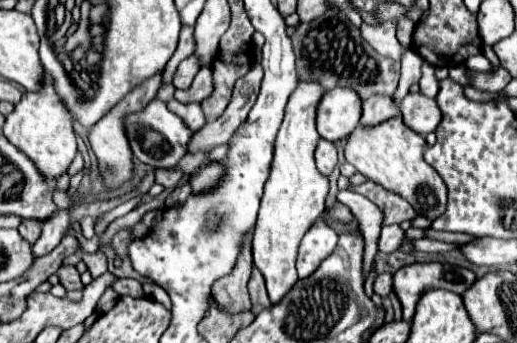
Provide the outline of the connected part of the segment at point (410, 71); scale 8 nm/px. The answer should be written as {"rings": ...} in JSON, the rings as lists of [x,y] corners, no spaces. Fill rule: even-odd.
{"rings":[[[411,47],[401,55],[401,79],[399,79],[399,87],[395,91],[395,101],[397,103],[403,99],[403,95],[409,93],[409,87],[415,81],[419,81],[421,65],[423,65],[423,57],[417,51],[413,51]]]}

